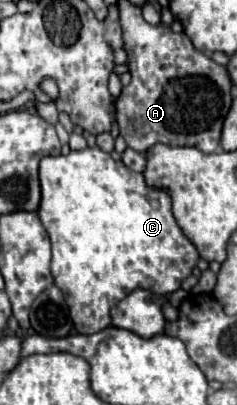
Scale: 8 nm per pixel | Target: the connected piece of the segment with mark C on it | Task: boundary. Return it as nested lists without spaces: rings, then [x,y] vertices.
[[[98,146],[96,148],[84,148],[84,150],[78,150],[78,152],[70,152],[68,156],[46,156],[40,160],[40,184],[42,184],[42,200],[40,200],[40,208],[38,208],[38,216],[50,236],[50,244],[52,244],[52,260],[50,260],[50,272],[52,272],[52,278],[56,282],[56,286],[64,292],[64,298],[66,298],[66,304],[68,304],[68,312],[70,312],[70,318],[74,322],[74,328],[78,330],[78,334],[94,334],[94,332],[100,332],[102,328],[108,328],[110,326],[110,308],[114,304],[118,304],[122,298],[126,298],[132,290],[136,288],[146,288],[150,292],[156,292],[156,294],[170,294],[170,292],[176,292],[182,284],[184,278],[188,278],[198,262],[198,250],[196,246],[182,234],[180,226],[176,224],[174,216],[172,216],[172,210],[170,210],[170,196],[164,188],[154,188],[154,186],[148,186],[144,176],[140,172],[132,172],[130,168],[126,168],[122,162],[116,162],[112,160],[110,154],[102,152]]]

